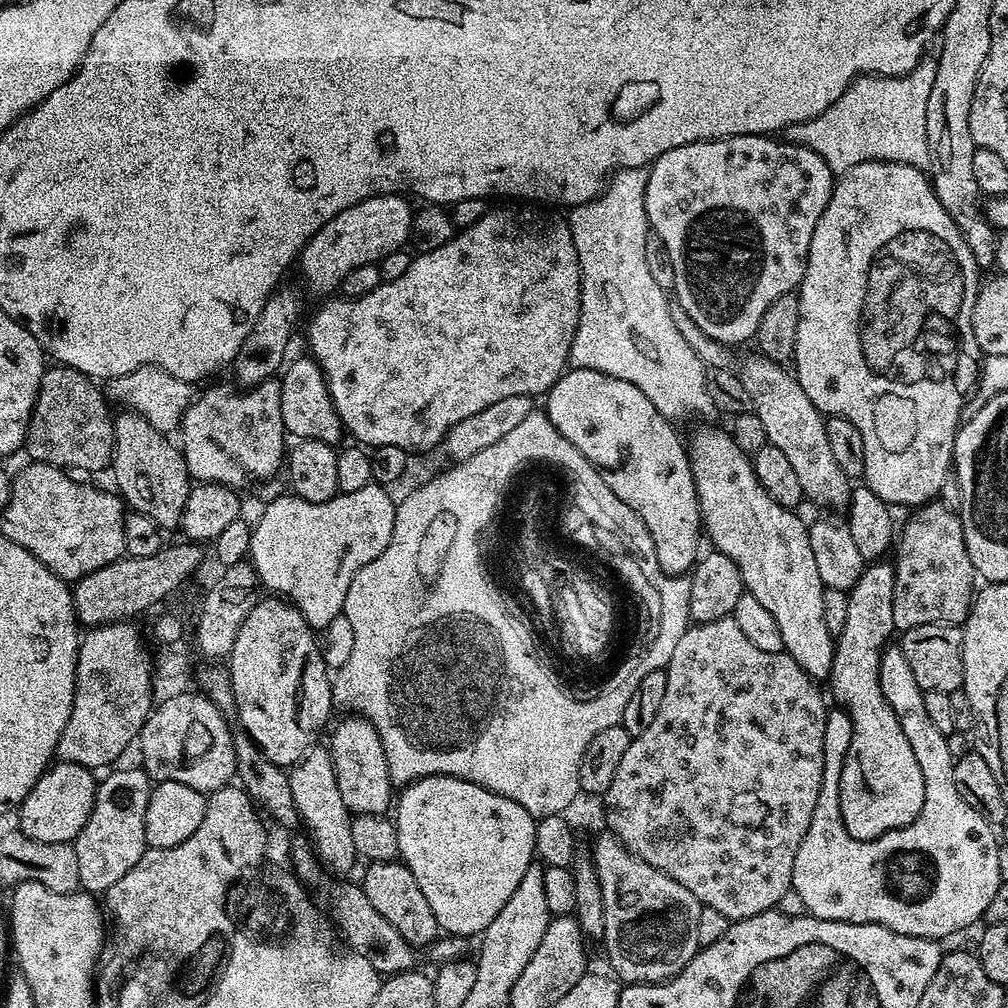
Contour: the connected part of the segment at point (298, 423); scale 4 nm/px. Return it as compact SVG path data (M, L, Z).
M303 354L296 361L283 369L280 381L280 401L282 402L282 422L285 433L301 440L317 440L336 446L341 443L342 425L334 410L334 402L330 398L328 383L324 381L324 371L312 359Z

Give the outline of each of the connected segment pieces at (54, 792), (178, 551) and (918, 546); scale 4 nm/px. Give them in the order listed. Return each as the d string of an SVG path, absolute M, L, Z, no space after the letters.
M69 760L49 766L40 775L30 794L26 794L26 798L20 803L19 831L38 842L72 844L82 830L82 826L86 826L86 818L90 818L90 810L94 810L98 780L97 777L92 776L95 776L93 769L78 766Z
M169 543L158 554L150 554L150 558L125 555L112 564L102 566L102 570L94 570L94 574L86 574L75 581L72 601L77 621L84 626L119 624L131 621L136 618L132 616L162 603L175 588L182 587L199 570L204 560L204 552L200 549L203 547L199 543L183 543Z
M939 502L919 505L913 512L916 513L905 522L904 528L902 524L899 529L898 543L894 548L894 553L896 552L896 560L894 559L896 570L894 626L903 633L914 626L926 626L927 624L963 625L978 591L978 577L974 570L974 562L970 562L970 554L966 550L966 538L962 534L960 517L953 509Z

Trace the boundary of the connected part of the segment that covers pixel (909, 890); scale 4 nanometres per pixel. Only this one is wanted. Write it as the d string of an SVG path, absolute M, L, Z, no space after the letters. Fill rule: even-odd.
M889 646L880 655L880 685L882 694L898 714L898 722L910 738L914 758L922 766L922 778L926 782L926 798L922 810L910 826L882 834L873 840L855 840L846 834L842 822L840 805L840 779L846 750L852 737L852 723L848 713L843 710L829 711L826 718L826 734L822 734L822 790L818 790L818 802L814 806L814 818L810 818L810 830L798 846L798 858L794 858L792 892L804 903L803 911L820 920L833 920L847 924L877 924L886 926L898 934L917 936L937 942L943 936L952 936L963 928L971 926L975 920L984 920L984 912L994 902L1002 883L998 874L998 850L1001 841L996 840L993 825L989 824L974 806L966 806L966 798L958 794L954 786L954 766L956 760L950 754L947 737L935 728L926 715L924 692L914 679L910 666L906 663L906 654L898 646Z

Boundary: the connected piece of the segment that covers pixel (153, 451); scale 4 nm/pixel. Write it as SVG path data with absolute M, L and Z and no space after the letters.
M117 411L112 426L114 450L110 473L116 479L115 491L131 511L146 514L146 518L153 520L161 530L179 529L190 487L183 451L173 441L172 445L165 433L154 430L154 426L137 412Z

